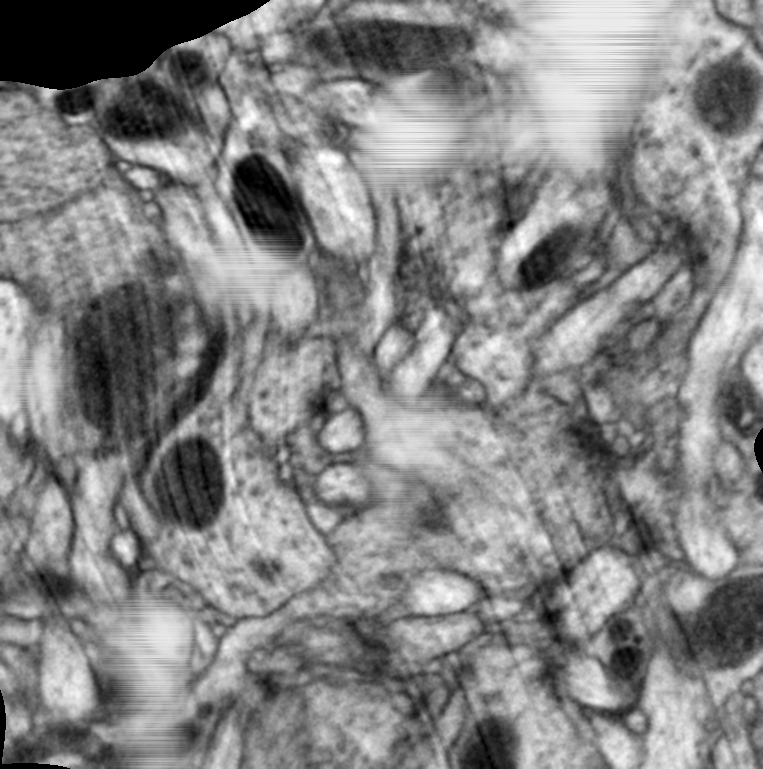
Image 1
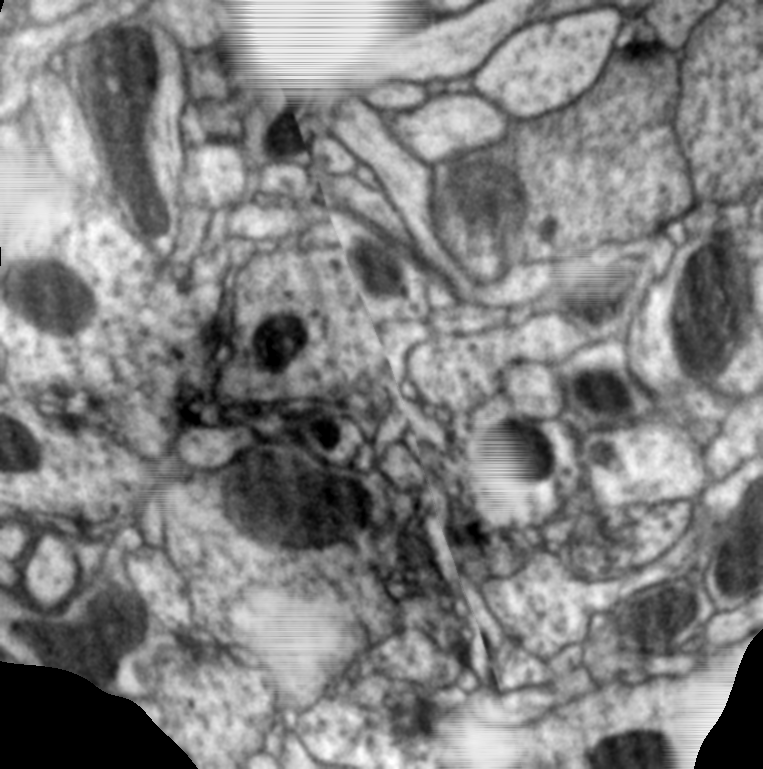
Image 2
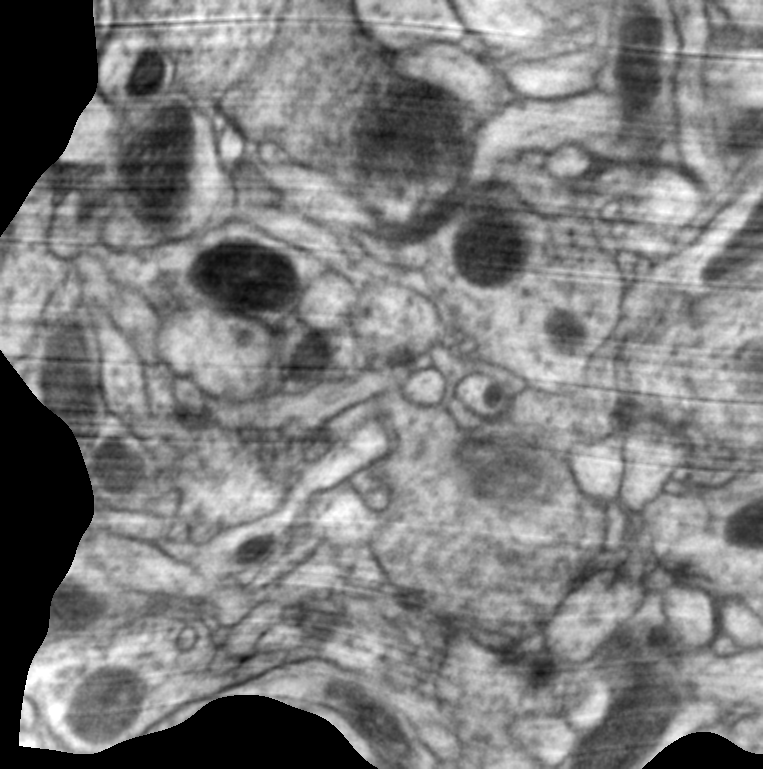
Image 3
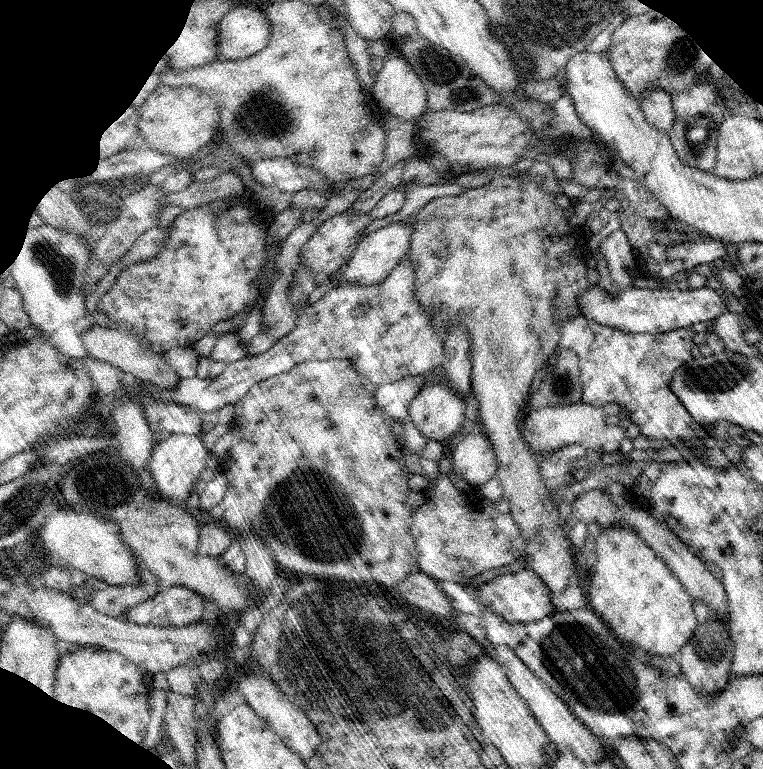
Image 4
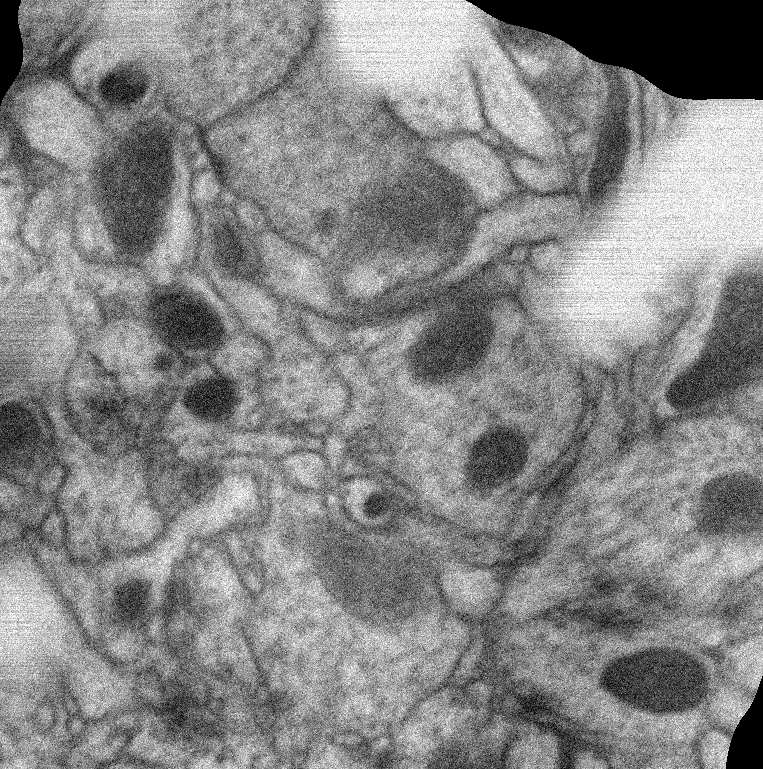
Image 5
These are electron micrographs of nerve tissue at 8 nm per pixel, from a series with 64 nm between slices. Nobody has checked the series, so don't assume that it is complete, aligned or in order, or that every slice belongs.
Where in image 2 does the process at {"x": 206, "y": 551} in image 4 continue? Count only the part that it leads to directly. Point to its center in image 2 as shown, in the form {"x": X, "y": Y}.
{"x": 331, "y": 158}

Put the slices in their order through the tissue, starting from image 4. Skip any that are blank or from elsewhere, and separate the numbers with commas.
4, 1, 3, 5, 2

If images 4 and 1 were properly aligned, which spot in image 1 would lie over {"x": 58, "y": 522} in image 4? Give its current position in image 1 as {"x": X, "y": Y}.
{"x": 68, "y": 699}

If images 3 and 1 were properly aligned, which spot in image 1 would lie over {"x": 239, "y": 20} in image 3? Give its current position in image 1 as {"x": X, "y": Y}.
{"x": 28, "y": 179}

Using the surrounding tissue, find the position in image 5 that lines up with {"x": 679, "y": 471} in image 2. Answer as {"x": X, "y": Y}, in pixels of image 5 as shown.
{"x": 108, "y": 338}

